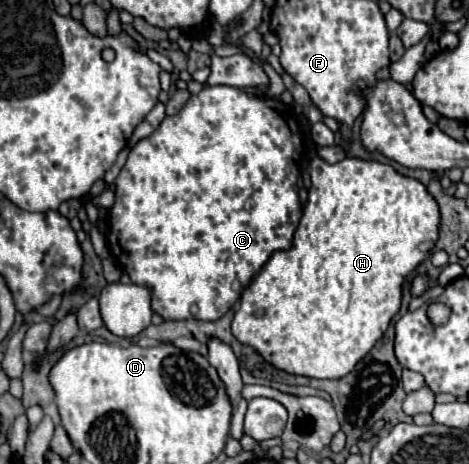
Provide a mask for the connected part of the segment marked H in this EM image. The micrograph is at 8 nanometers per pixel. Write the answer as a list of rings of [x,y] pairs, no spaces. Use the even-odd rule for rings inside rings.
[[[314,157],[310,163],[310,177],[312,177],[312,187],[308,191],[308,201],[304,205],[304,215],[300,219],[300,225],[294,233],[292,247],[288,251],[278,251],[270,257],[270,261],[262,267],[258,277],[250,283],[250,287],[242,293],[240,299],[240,309],[234,315],[232,321],[232,335],[242,343],[254,347],[266,363],[270,363],[276,369],[282,369],[292,375],[304,375],[304,377],[314,377],[314,379],[338,379],[350,373],[354,365],[370,353],[370,349],[376,345],[376,341],[386,333],[392,317],[400,309],[402,301],[402,283],[410,271],[416,269],[418,263],[422,263],[428,253],[432,251],[436,239],[438,239],[438,205],[436,201],[428,195],[426,187],[414,179],[408,179],[404,175],[398,175],[390,165],[382,165],[376,161],[362,161],[362,159],[342,159],[336,165],[328,165],[320,157]]]

